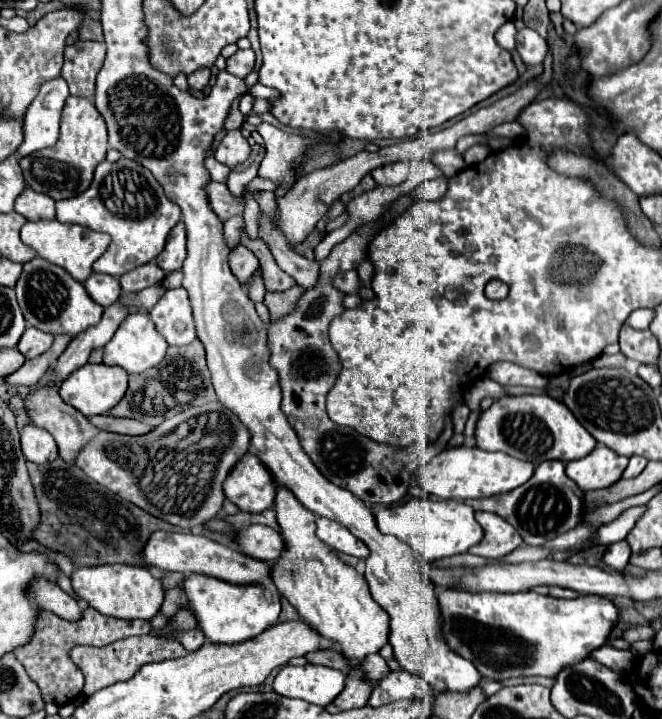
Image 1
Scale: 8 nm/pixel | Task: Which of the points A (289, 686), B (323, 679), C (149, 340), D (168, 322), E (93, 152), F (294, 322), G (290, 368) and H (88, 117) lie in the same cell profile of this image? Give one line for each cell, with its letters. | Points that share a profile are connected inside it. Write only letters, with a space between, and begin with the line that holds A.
A B
C
D
E H
F G

